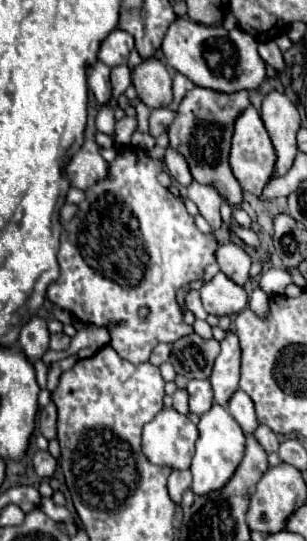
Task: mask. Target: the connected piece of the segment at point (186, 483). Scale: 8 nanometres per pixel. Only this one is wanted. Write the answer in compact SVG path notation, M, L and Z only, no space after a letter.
M179 469L171 471L169 481L167 481L167 489L169 489L169 495L177 507L181 505L181 497L189 487L191 487L191 473L187 469L185 471L179 471Z

